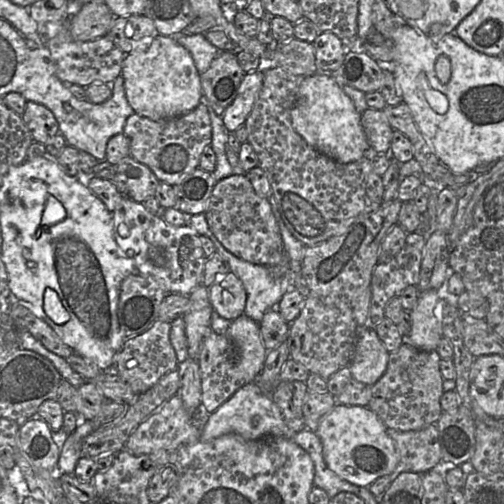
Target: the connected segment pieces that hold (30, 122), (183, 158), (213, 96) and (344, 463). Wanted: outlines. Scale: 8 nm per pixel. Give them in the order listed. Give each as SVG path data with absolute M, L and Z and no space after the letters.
M27 101L22 115L34 141L48 143L59 133L59 124L53 113L44 105Z
M200 103L189 113L160 121L133 113L123 134L129 140L130 156L146 165L161 183L174 186L199 167L201 154L212 141L212 125L207 106Z
M220 51L212 61L210 67L200 75L203 97L210 103L218 116L221 117L223 115L237 96L239 86L245 74L234 52Z
M336 403L321 419L315 433L322 442L323 458L329 469L353 485L368 487L377 478L392 474L399 465L399 455L394 441L387 434L387 427L368 406Z

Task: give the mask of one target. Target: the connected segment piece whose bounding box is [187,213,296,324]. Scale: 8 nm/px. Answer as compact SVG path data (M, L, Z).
M204 213L196 214L188 217L188 225L197 231L199 235L209 238L218 252L228 263L230 272L235 274L243 283L246 290L246 304L243 314L256 323L260 323L263 315L266 311L276 308L277 304L281 300L282 296L291 288L296 288L295 282L290 276L284 276L281 278L274 278L271 271L267 266L253 264L239 259L232 253L230 253L214 236L208 227L206 217Z

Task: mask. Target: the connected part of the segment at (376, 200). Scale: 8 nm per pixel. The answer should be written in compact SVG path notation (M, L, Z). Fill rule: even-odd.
M270 67L263 71L263 85L258 94L258 97L253 105L252 111L245 121L245 128L247 130L248 139L247 142L253 147L257 157L258 157L258 166L265 171L269 183L271 185L272 194L274 195L274 200L276 202L277 208L281 214L282 220L284 221L286 227L289 229L291 234L301 241L306 246L315 246L322 241L327 240L332 235L336 234L337 228L340 225L353 217L358 216L362 213L372 212L379 208L383 203L383 195L385 187L382 183L382 177L375 173L372 162L369 159L369 155L363 156L361 159L351 162L351 163L340 163L332 158L318 152L313 147L311 147L294 129L291 120L291 110L296 102L297 91L300 85L302 78L307 76L296 76L291 73L288 73L281 67Z

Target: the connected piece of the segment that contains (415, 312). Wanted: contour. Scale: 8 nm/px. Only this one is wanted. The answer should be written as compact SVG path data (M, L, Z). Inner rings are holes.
M434 289L419 293L415 307L409 312L411 329L403 342L423 351L436 351L443 337L441 320L434 313L439 299L438 291Z

